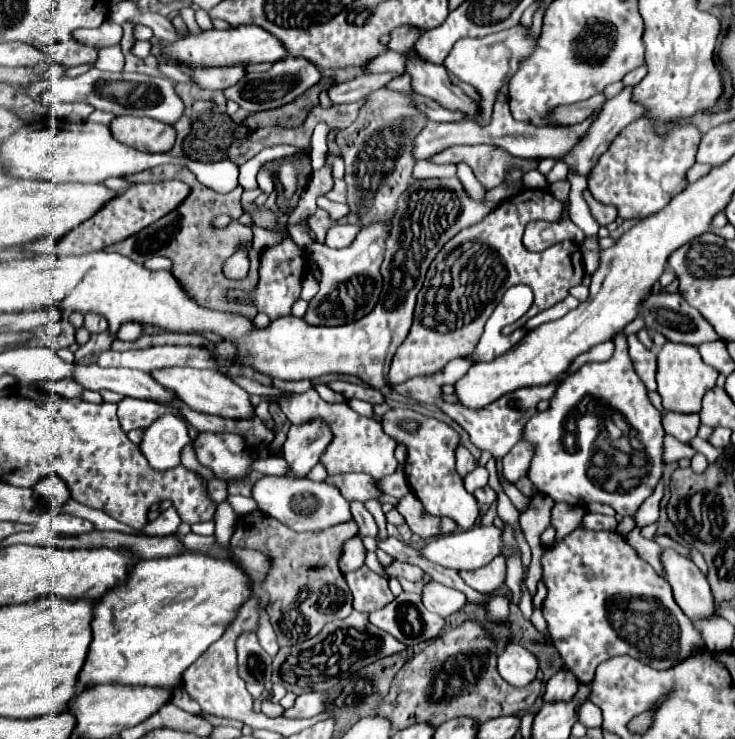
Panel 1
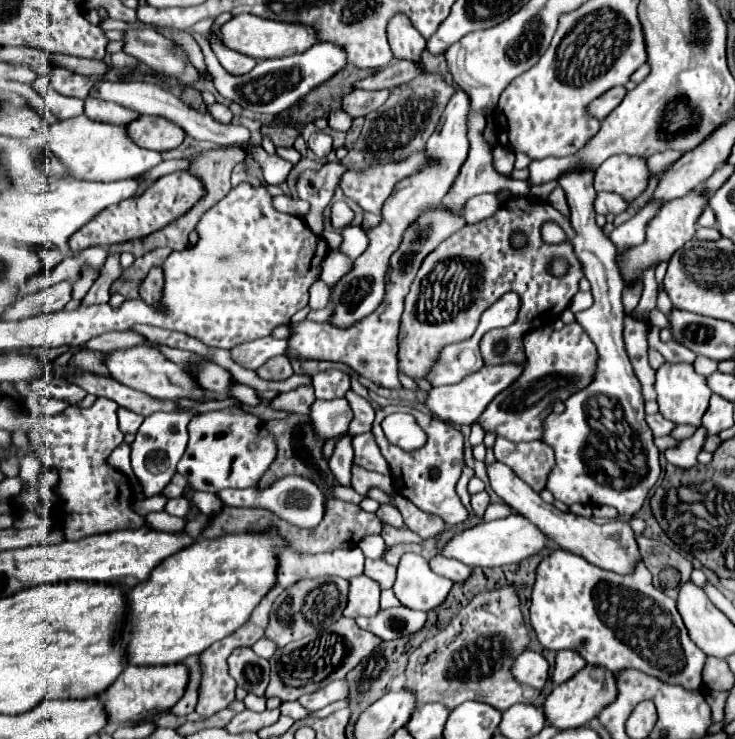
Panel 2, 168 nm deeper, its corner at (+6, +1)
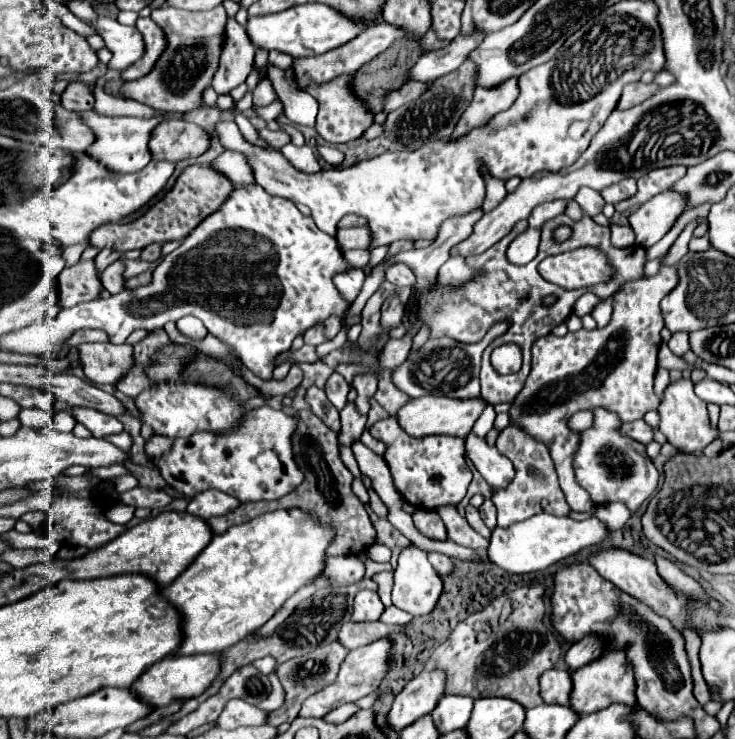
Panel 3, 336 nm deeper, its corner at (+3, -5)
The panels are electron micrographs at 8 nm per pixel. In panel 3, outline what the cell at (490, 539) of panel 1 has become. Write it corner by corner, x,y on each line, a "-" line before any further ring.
535,514
523,522
515,522
509,528
495,528
487,546
487,560
511,574
525,574
545,570
555,562
579,552
581,548
601,544
607,534
607,528
597,518
587,518
577,522
569,516
553,516
553,514

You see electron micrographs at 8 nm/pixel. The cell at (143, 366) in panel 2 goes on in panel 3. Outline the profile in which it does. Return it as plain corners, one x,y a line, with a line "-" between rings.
81,344
79,358
85,376
95,384
117,384
135,366
129,344

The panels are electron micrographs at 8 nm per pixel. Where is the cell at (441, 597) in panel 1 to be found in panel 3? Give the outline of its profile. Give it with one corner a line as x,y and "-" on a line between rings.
409,546
399,554
399,566
395,568
395,586
393,586
393,604
411,616
425,616
433,612
437,600
443,592
443,580
427,560
427,552
417,546

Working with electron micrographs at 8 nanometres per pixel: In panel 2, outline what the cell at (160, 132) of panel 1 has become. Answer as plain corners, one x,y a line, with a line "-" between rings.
140,116
138,120
130,122
128,134
138,146
144,146
156,152
174,150
186,138
180,126
176,126
174,122
168,122
166,118
156,118
156,116

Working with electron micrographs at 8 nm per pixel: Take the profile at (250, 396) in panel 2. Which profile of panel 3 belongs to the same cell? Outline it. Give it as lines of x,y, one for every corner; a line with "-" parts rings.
185,316
183,320
179,320
179,322
177,322
177,330
179,330
183,336
191,338
191,340
203,340
203,338
207,336
205,326
203,326
197,318
191,318
191,316

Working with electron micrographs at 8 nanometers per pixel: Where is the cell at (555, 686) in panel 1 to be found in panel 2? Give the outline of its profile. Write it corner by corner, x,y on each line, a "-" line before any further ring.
562,650
556,654
556,666
552,672
552,682
562,684
568,678
572,678
586,662
576,654
576,650

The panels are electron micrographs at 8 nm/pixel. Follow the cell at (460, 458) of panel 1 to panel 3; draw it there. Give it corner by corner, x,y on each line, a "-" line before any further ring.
471,504
465,508
467,510
467,514
465,514
465,518
467,518
467,522
469,522
469,526
475,530
475,532
479,532
483,538
487,538
487,536
491,536
491,530
483,524
483,520
481,520
481,516
479,516
479,510
475,510

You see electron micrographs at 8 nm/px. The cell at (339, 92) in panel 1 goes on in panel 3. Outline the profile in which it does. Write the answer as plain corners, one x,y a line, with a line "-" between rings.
457,36
455,40
449,42
447,48
423,54
419,62
409,70
407,80
409,82
417,80
427,84
437,80
439,76
445,76
457,70
467,60
467,52
477,48
479,40
483,40
483,36

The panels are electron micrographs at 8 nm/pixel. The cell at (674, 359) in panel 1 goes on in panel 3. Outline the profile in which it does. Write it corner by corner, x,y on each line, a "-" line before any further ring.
679,378
679,380
671,382
665,388
663,400
659,406
659,414
661,414
659,430
667,436
667,440
673,446
677,446
685,452
701,452
705,446
709,446
715,440
715,430
711,430
711,424
709,424
707,402
697,398
697,394
693,392
693,386
695,384
689,378

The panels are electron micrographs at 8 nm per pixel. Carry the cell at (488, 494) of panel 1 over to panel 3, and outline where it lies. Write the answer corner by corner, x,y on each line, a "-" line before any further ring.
485,500
479,510
481,510
481,518
487,524
487,528
493,530
497,526
497,522
495,522
495,504
491,500

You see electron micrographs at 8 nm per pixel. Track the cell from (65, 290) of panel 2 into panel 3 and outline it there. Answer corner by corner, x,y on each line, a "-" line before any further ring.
91,260
65,268
59,274
59,308
71,308
81,302
95,300
99,292
101,280
97,278
97,270

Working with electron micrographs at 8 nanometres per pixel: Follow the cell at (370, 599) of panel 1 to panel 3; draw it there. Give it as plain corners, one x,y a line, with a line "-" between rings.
361,590
355,596
355,604
353,604
353,620
355,622
379,620
381,614
383,614
383,604
381,604
377,592
373,592
373,590

